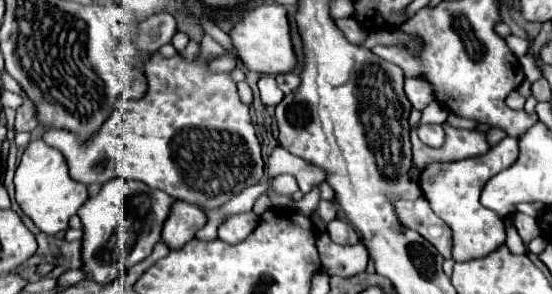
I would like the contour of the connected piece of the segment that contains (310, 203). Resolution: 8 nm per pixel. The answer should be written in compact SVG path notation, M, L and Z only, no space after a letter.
M313 187L313 189L303 197L303 201L297 201L297 203L295 203L295 207L297 207L299 211L303 211L303 215L311 215L311 211L315 211L317 205L319 205L319 187Z

